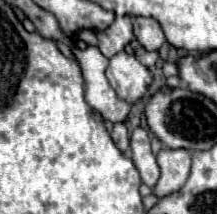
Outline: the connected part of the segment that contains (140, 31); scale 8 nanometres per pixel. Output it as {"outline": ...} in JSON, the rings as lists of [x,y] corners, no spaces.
{"outline":[[[133,17],[133,29],[135,29],[135,39],[147,51],[157,51],[165,43],[165,35],[159,23],[151,17]]]}

